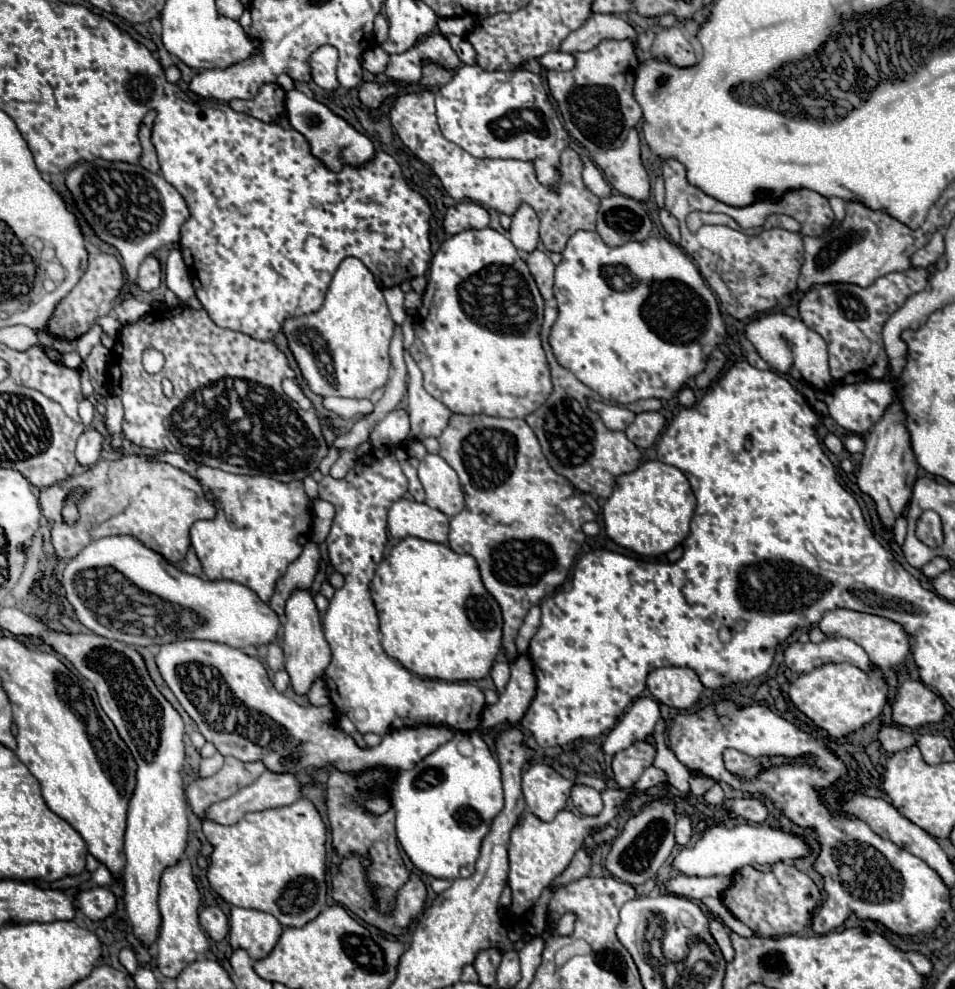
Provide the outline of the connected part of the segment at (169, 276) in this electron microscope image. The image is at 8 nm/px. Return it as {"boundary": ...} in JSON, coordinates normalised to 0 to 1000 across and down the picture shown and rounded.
{"boundary":[[[180,252],[176,258],[176,266],[174,266],[174,288],[178,294],[184,296],[184,300],[191,306],[197,306],[197,302],[203,298],[203,290],[199,286],[197,280],[197,272],[191,264],[191,258],[186,252]]]}

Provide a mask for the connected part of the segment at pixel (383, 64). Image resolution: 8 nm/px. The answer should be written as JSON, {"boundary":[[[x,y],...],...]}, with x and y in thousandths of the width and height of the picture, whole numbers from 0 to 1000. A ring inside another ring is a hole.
{"boundary":[[[398,46],[385,50],[385,52],[381,54],[381,58],[379,58],[379,68],[381,68],[383,72],[387,72],[390,76],[400,76],[400,74],[404,74],[406,54],[404,54]]]}

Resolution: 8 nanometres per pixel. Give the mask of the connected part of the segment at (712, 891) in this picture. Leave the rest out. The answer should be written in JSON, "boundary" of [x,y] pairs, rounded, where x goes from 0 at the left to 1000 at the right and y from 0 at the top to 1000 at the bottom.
{"boundary":[[[708,883],[695,893],[697,903],[706,903],[712,907],[720,907],[731,911],[735,907],[756,907],[756,903],[769,893],[764,885],[748,885],[748,887],[720,887],[716,883]]]}

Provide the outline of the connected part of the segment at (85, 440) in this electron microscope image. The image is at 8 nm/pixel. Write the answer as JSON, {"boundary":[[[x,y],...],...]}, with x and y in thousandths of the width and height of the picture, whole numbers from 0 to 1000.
{"boundary":[[[90,434],[80,450],[80,464],[84,470],[96,470],[103,466],[107,456],[107,440],[98,434]]]}

